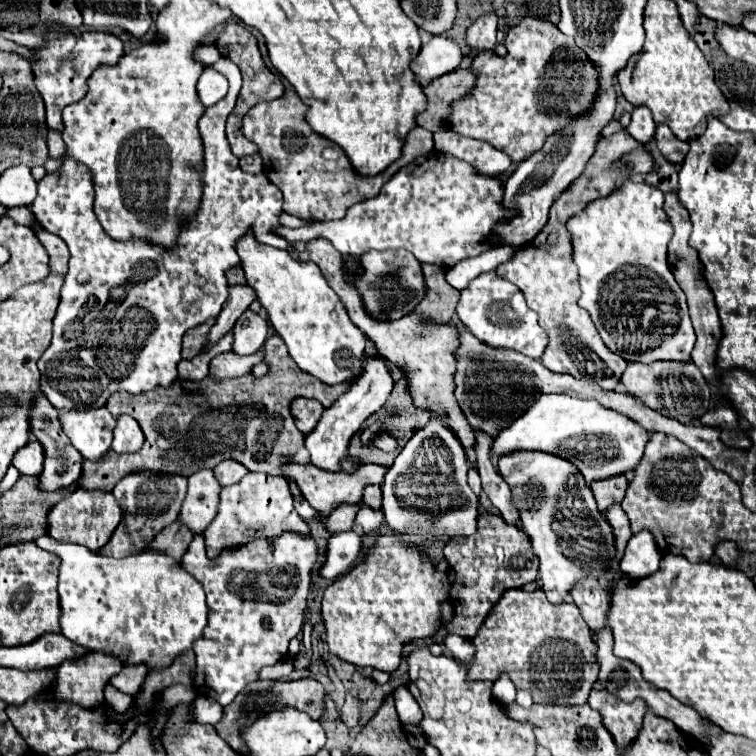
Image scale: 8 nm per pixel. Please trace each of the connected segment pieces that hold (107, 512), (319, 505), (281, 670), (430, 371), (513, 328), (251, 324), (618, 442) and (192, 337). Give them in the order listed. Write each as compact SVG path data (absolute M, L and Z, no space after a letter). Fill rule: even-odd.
M80 488L74 494L60 500L50 510L50 514L48 514L48 534L52 538L56 538L58 542L82 544L88 550L98 552L110 540L110 536L116 530L120 518L122 518L122 510L120 510L118 502L114 500L114 496L110 492L104 494L102 490L84 490L84 488Z
M288 462L282 466L286 478L290 478L290 482L294 482L302 496L322 514L328 514L332 508L336 508L336 504L348 502L348 504L356 504L360 500L362 488L366 484L382 484L384 474L388 472L388 466L380 466L380 464L364 464L356 474L344 474L344 472L328 472L322 470L314 464L296 464L296 462Z
M282 660L278 664L262 668L260 670L260 678L262 680L280 680L280 678L286 678L292 670L294 670L294 662L292 660Z
M316 238L316 240L308 242L306 250L300 254L300 260L312 260L312 262L318 264L318 268L322 270L322 276L326 278L326 282L338 292L338 296L343 302L352 322L368 338L372 338L372 342L378 346L378 350L382 354L386 354L392 362L404 366L404 372L406 372L406 378L408 378L408 386L410 386L410 392L414 396L414 404L418 408L436 410L438 414L448 414L448 426L452 426L452 430L456 430L456 436L460 438L462 446L466 446L468 460L474 464L472 428L470 428L468 420L464 418L462 410L456 406L456 398L454 398L456 364L454 364L452 352L456 350L456 328L452 324L444 324L444 326L428 324L424 318L420 318L416 314L410 314L410 316L404 316L404 318L392 320L392 322L374 320L366 314L357 290L354 286L348 284L344 280L344 276L342 276L342 266L344 266L342 254L326 238Z
M496 272L480 274L462 290L456 306L460 322L480 340L498 348L512 348L530 358L540 358L548 344L548 336L538 326L538 316L526 306L524 294L510 282L504 282Z
M250 308L234 324L234 346L236 354L254 354L268 338L268 322Z
M564 394L540 396L528 412L516 418L508 428L500 430L492 442L494 456L508 456L514 452L550 452L572 462L586 482L608 478L620 472L632 472L640 462L648 432L636 422L608 410L592 400L578 400Z
M210 320L210 322L204 322L204 324L200 324L200 326L192 328L192 330L188 330L188 334L184 334L182 358L194 358L194 356L202 350L202 346L204 346L204 342L206 342L206 334L208 334L208 330L210 330L210 324L212 324L212 320Z

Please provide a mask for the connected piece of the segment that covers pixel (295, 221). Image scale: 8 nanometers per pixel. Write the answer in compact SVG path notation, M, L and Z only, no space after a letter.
M282 214L280 216L280 224L282 226L288 226L288 228L300 228L300 226L310 226L310 224L314 224L314 220L304 220L304 218L296 218L296 216L292 216L292 214Z

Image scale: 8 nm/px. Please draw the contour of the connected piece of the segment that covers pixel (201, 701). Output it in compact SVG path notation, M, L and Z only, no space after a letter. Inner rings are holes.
M198 696L192 702L192 712L196 722L204 722L204 724L216 724L222 718L222 706L208 696Z

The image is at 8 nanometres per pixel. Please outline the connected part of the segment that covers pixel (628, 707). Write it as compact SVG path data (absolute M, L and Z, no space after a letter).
M592 690L588 704L602 714L604 726L614 736L618 750L624 750L624 746L628 746L628 742L636 738L648 708L644 700L634 700L626 704L614 694L608 694L608 690Z

